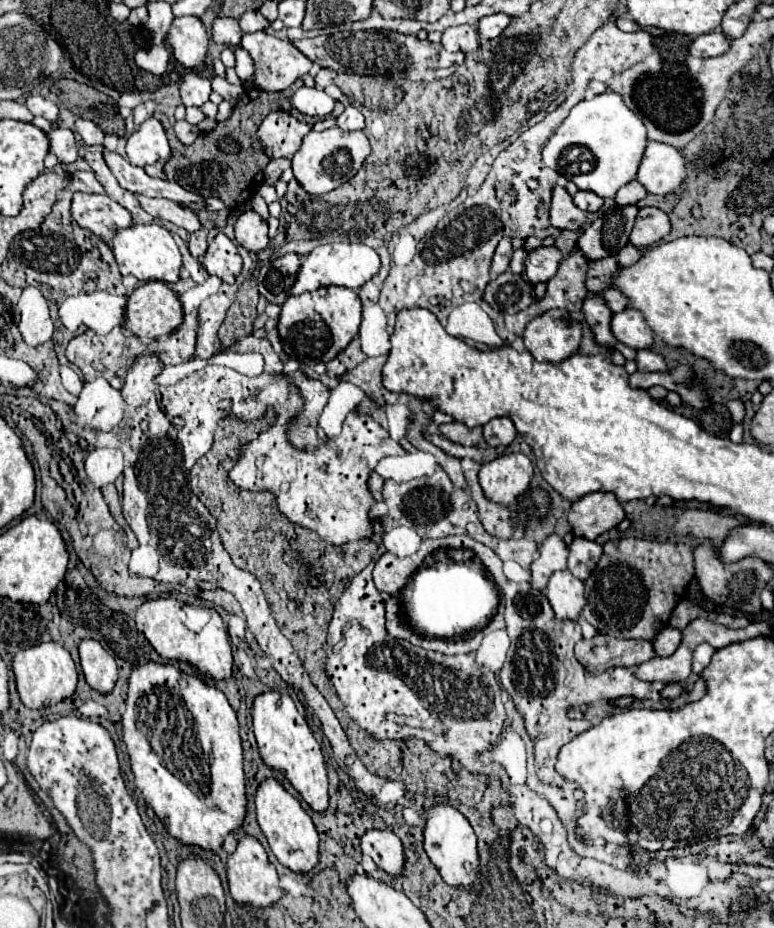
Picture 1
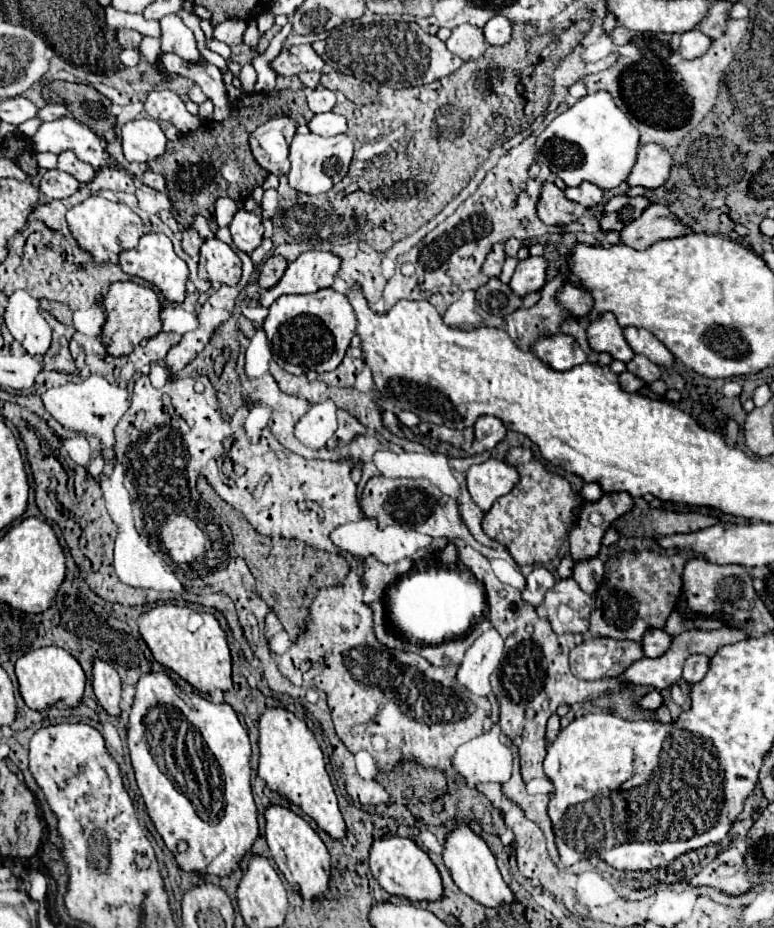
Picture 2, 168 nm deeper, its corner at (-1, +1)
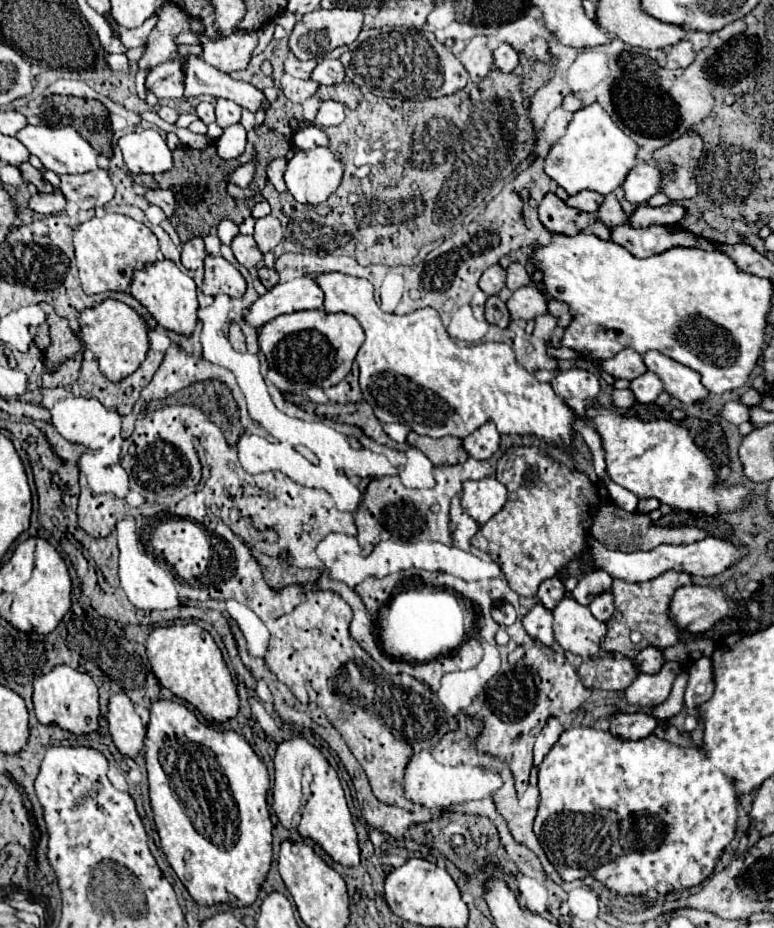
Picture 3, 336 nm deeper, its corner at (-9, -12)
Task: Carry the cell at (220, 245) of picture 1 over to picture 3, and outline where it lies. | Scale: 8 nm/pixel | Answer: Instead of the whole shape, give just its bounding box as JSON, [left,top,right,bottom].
[203,255,247,297]

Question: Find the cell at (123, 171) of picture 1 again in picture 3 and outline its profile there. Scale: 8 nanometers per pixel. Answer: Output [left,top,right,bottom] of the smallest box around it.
[15,125,99,175]

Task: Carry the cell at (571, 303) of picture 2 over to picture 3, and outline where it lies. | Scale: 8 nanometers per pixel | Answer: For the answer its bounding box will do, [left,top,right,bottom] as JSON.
[547,299,571,327]

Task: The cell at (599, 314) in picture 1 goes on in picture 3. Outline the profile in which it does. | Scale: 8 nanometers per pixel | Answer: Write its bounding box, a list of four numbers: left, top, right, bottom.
[601,347,647,381]

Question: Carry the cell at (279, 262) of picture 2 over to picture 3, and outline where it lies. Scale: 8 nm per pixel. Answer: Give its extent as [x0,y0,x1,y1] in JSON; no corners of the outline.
[259,267,279,289]

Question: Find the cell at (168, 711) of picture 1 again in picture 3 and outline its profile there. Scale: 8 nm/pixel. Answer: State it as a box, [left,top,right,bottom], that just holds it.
[145,699,273,905]

